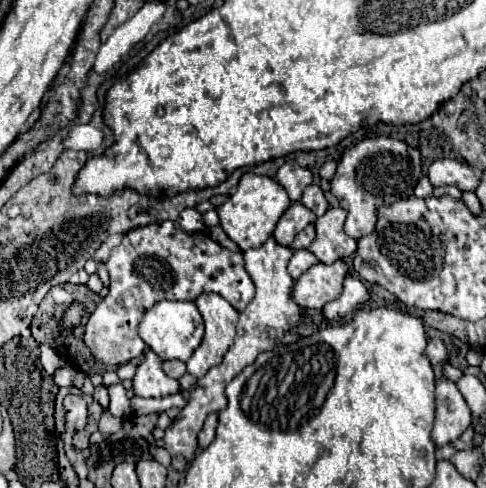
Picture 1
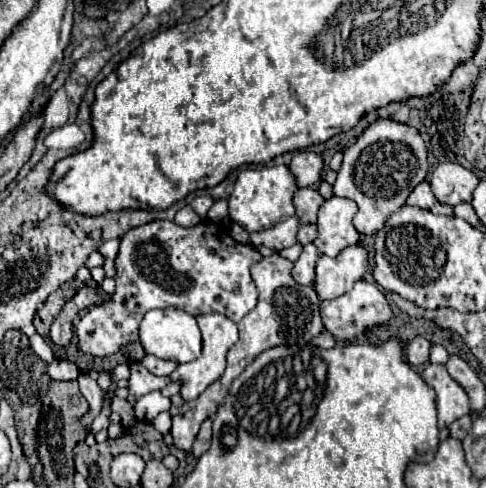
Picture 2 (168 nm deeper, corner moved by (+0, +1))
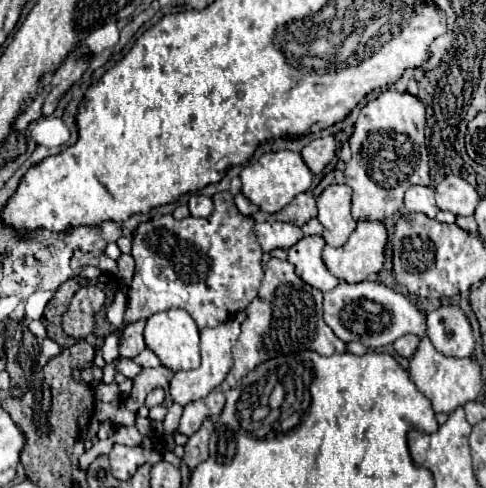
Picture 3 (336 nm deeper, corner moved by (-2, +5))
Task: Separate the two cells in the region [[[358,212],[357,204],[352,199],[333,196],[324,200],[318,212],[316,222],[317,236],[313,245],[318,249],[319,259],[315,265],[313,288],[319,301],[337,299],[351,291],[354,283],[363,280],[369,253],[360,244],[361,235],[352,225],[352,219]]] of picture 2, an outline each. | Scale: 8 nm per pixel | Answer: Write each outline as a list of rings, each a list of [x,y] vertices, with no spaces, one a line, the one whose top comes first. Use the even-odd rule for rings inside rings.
[[[333,196],[324,200],[318,212],[317,236],[313,241],[319,255],[334,258],[346,247],[360,244],[361,235],[352,225],[356,212],[358,207],[352,199]]]
[[[361,244],[346,247],[334,258],[319,255],[313,288],[319,301],[337,299],[363,280],[369,253]]]

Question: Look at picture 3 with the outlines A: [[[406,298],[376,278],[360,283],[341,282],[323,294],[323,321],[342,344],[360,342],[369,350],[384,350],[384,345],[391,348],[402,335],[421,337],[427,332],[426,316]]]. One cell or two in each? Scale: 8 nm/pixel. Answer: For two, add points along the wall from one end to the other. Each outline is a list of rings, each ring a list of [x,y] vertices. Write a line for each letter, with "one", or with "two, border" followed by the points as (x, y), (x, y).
A: one

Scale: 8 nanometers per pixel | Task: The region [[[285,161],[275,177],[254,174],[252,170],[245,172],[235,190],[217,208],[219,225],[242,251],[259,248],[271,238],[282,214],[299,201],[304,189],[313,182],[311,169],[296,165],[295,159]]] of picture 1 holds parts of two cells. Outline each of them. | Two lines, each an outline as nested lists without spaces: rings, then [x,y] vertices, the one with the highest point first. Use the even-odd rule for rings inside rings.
[[[286,159],[284,165],[279,168],[276,178],[284,186],[290,201],[297,202],[302,196],[302,192],[312,183],[311,169],[296,165],[295,159]]]
[[[251,170],[245,172],[235,190],[217,208],[219,225],[242,251],[259,248],[271,238],[276,223],[292,204],[286,189],[276,177],[254,174]]]

